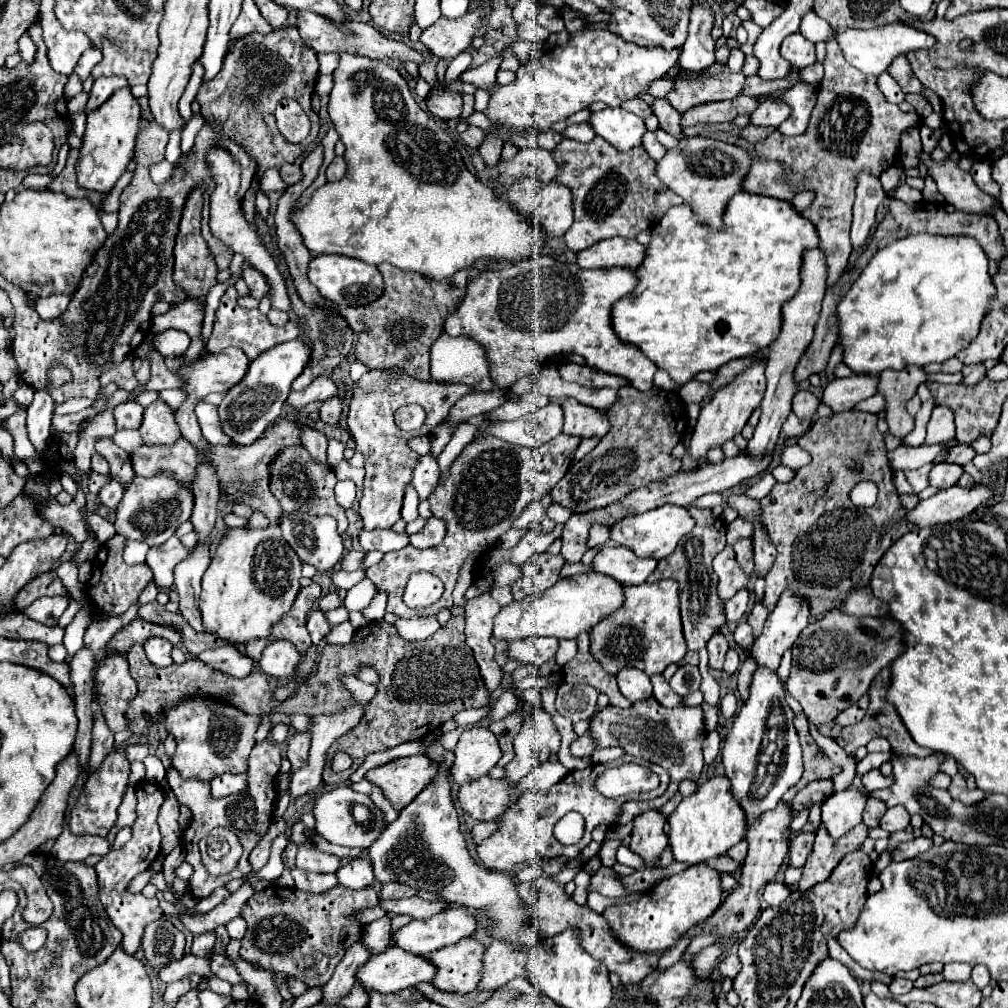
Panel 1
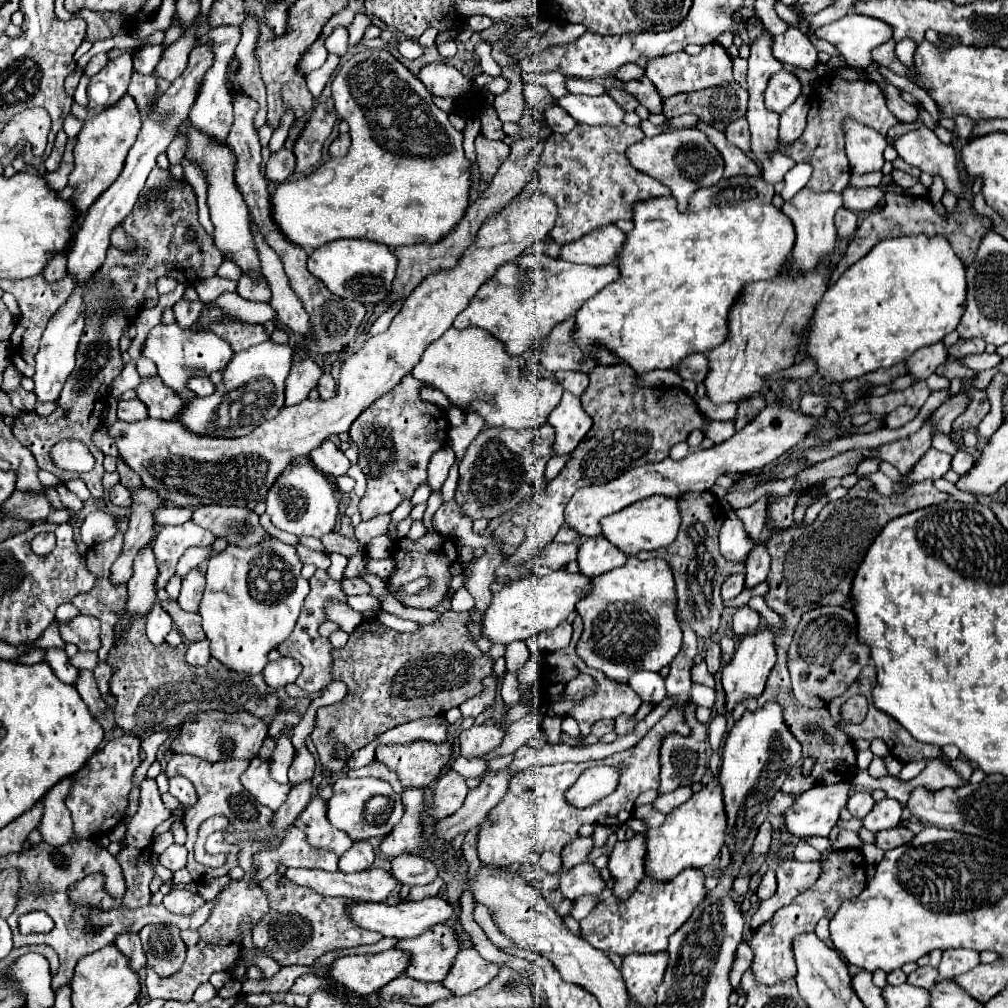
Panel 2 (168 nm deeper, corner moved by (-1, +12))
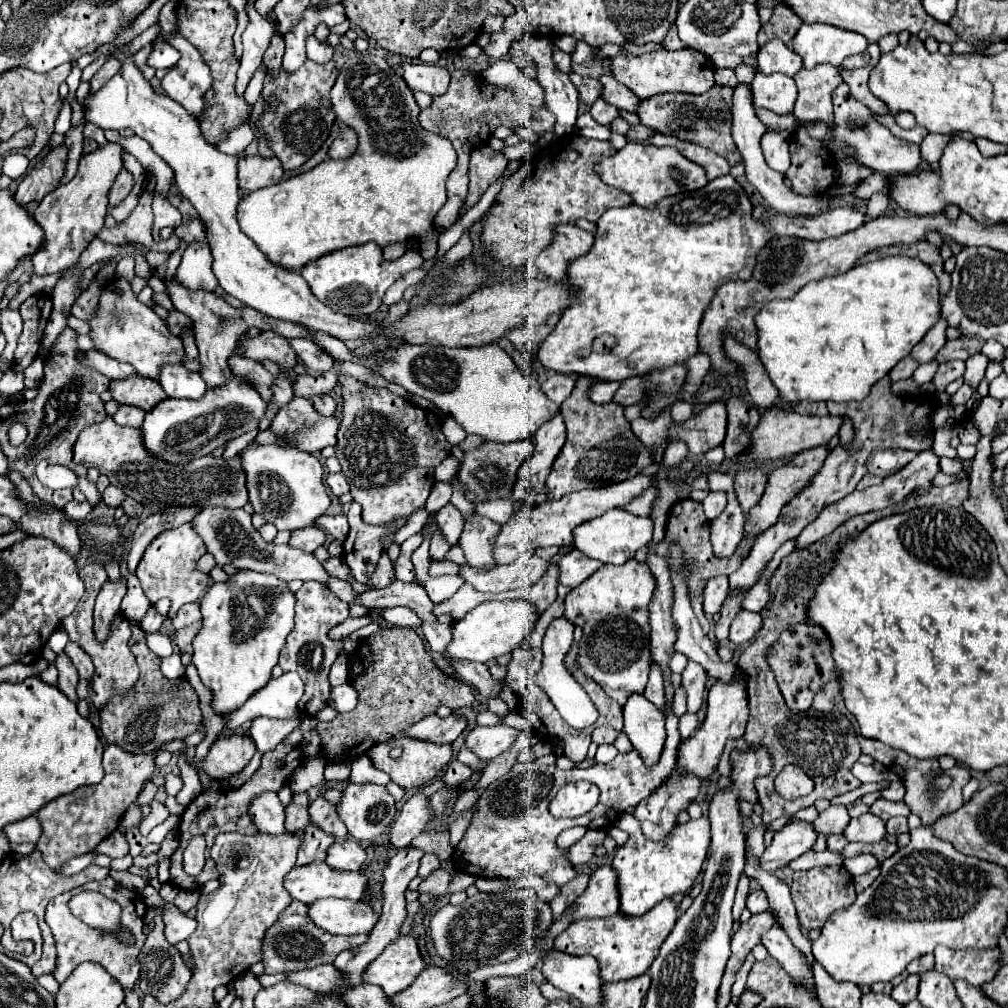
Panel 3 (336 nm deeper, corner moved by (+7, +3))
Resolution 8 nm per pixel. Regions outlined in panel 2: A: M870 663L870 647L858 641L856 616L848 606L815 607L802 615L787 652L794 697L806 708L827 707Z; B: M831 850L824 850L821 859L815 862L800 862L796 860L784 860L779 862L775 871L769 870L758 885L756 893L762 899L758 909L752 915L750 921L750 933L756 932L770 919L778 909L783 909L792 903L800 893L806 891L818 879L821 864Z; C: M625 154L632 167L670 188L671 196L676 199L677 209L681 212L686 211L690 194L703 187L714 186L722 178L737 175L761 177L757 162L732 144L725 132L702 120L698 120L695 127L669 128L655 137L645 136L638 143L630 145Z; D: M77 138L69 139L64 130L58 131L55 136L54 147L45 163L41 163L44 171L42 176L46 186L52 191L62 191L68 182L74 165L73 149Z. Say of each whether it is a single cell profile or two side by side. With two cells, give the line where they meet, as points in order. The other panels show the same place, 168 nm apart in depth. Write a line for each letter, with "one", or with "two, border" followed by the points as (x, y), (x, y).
A: one
B: two, border (775, 871), (776, 889), (770, 896), (762, 900)
C: two, border (694, 127), (708, 139), (721, 156), (723, 161), (723, 177)
D: two, border (68, 138), (59, 165), (50, 172), (44, 171)

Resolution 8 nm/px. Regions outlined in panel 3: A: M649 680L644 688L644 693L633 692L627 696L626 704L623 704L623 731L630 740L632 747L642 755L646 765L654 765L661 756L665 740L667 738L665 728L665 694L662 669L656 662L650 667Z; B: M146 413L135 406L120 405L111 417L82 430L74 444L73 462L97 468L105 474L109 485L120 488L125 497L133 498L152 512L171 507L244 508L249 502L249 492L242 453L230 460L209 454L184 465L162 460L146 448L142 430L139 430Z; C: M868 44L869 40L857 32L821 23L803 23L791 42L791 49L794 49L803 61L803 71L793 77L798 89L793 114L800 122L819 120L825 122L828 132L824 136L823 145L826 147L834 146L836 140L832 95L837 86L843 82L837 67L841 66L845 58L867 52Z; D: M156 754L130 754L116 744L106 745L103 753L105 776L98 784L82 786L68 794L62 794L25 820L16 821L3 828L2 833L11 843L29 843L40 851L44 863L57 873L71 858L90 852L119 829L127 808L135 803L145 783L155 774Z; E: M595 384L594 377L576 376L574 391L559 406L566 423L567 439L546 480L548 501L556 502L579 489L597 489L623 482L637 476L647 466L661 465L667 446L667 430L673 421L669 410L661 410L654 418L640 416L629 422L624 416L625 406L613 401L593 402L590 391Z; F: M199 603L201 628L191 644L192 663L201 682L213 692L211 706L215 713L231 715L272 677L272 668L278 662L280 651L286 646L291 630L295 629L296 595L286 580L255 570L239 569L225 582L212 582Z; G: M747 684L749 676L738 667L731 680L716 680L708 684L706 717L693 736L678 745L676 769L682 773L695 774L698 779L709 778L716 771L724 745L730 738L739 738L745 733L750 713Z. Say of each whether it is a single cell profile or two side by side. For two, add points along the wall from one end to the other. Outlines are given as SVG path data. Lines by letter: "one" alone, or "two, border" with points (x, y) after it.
A: two, border (641, 693), (654, 704), (664, 716)
B: two, border (111, 416), (120, 425), (136, 427), (138, 429)
C: two, border (836, 67), (831, 63), (822, 62), (811, 69), (803, 69)
D: two, border (36, 815), (42, 830), (41, 836), (35, 845)
E: two, border (631, 422), (631, 430), (652, 452), (655, 463)
F: one
G: one

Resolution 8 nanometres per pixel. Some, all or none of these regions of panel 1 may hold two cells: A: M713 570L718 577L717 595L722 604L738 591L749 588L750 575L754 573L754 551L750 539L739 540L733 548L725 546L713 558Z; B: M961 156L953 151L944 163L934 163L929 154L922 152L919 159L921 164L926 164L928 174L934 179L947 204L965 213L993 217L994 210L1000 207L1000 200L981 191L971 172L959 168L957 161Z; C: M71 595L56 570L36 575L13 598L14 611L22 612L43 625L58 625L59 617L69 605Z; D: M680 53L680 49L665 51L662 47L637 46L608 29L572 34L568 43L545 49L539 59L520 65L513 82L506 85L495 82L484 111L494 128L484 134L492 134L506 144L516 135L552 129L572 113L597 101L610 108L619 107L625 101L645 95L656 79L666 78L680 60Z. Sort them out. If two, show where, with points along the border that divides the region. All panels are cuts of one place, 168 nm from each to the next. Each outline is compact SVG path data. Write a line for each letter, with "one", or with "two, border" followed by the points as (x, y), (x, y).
A: two, border (733, 548), (736, 562), (749, 576)
B: one
C: two, border (69, 600), (63, 595), (43, 595), (37, 597), (21, 611)
D: one

